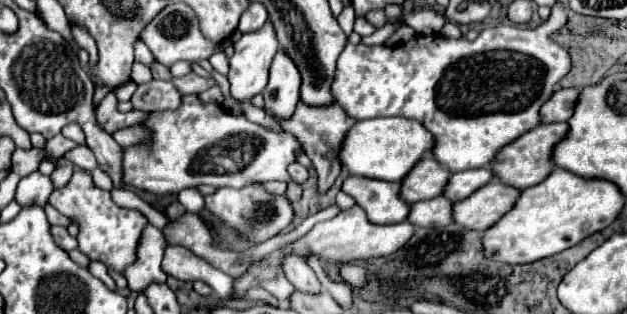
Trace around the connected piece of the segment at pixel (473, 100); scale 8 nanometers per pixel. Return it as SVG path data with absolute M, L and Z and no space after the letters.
M548 22L534 30L498 24L482 30L474 42L468 42L464 36L450 40L440 34L418 34L392 48L346 44L338 58L332 96L334 102L340 104L354 120L388 116L418 120L434 136L434 148L430 150L432 156L444 168L450 168L450 172L482 168L488 166L498 148L510 144L522 136L522 132L528 132L540 124L540 106L552 96L558 80L570 70L568 52L550 40L550 32L552 28Z

